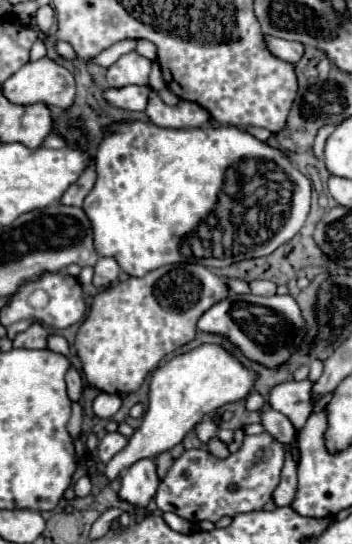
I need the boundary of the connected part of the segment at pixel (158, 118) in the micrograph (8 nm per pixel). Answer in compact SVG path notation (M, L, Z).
M153 89L149 93L149 103L147 103L145 113L151 119L151 123L155 123L159 127L173 127L173 129L179 129L183 125L203 127L209 121L209 113L201 105L191 103L191 101L181 101L181 103L169 107L161 101L159 93Z

